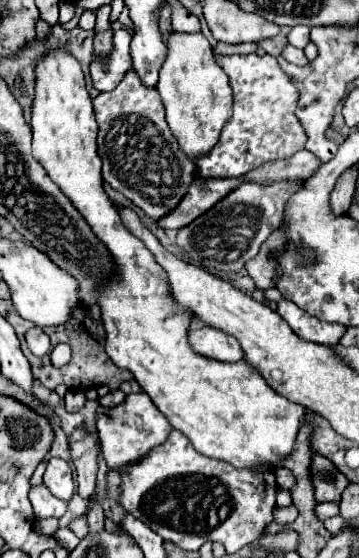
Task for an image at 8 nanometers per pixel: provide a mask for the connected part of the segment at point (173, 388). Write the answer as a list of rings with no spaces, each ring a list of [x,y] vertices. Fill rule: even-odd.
[[[67,46],[47,50],[35,64],[31,128],[33,158],[67,194],[105,246],[109,246],[113,258],[117,258],[117,278],[109,282],[109,290],[99,298],[109,358],[119,368],[133,372],[153,404],[157,404],[173,428],[191,440],[197,452],[225,460],[235,468],[279,468],[295,450],[295,438],[307,408],[281,398],[243,360],[233,364],[213,362],[189,350],[189,312],[181,310],[169,298],[165,272],[145,244],[125,232],[113,202],[103,192],[101,160],[95,142],[95,112],[85,88],[83,70]]]

